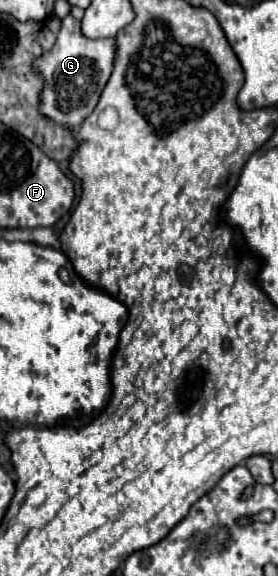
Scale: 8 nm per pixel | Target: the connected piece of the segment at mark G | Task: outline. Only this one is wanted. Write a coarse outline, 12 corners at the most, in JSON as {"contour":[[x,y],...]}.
{"contour":[[64,17],[34,61],[38,111],[74,131],[96,107],[114,39]]}

